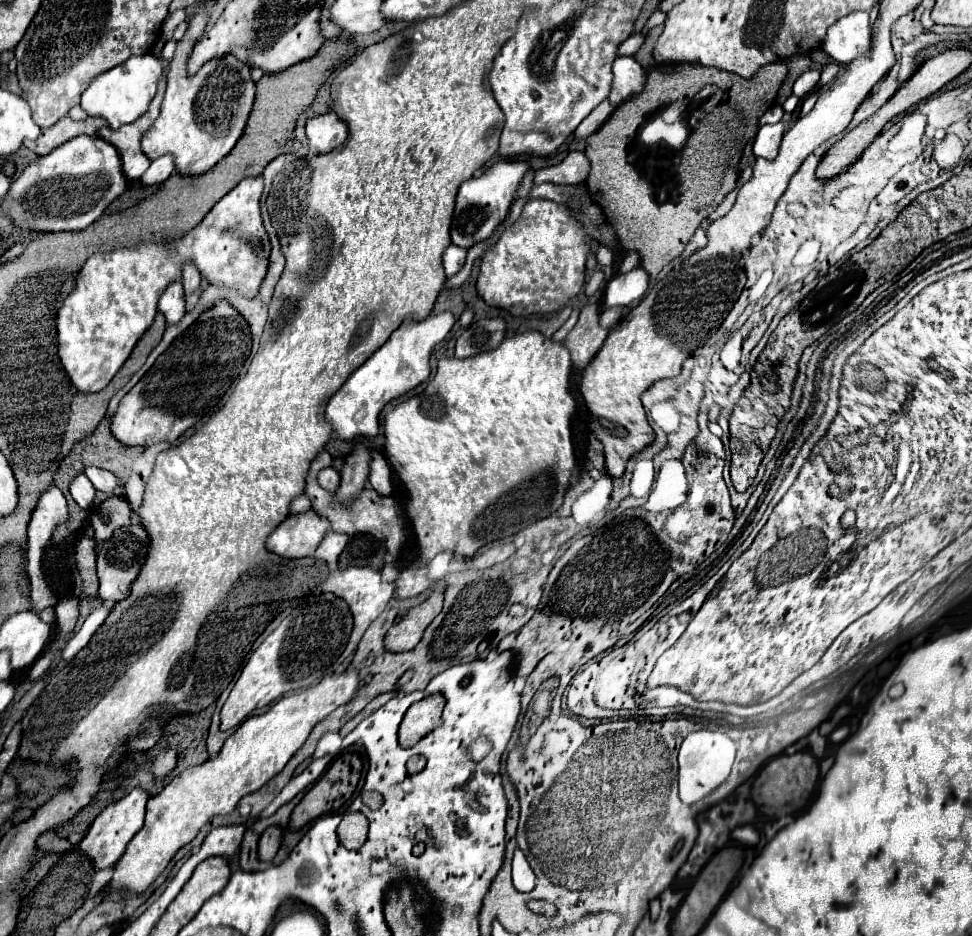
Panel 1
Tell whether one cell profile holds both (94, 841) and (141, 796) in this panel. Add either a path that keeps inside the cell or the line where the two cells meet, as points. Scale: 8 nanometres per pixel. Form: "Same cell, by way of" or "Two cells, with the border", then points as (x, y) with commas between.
Same cell, by way of (95, 841), (117, 819), (132, 797)

